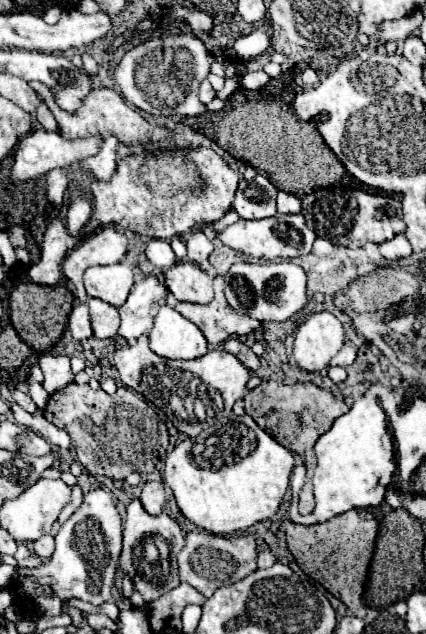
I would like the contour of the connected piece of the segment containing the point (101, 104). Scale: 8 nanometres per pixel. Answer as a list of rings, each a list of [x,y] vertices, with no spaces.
[[[32,82],[30,84],[38,96],[48,104],[48,108],[52,110],[52,114],[56,116],[58,120],[58,128],[60,128],[60,134],[68,140],[76,140],[76,138],[86,138],[86,136],[92,136],[92,134],[102,134],[104,138],[108,134],[116,134],[116,138],[124,144],[142,144],[142,142],[148,142],[148,140],[162,140],[166,138],[170,132],[168,130],[162,130],[158,126],[152,126],[148,124],[136,108],[128,106],[124,102],[124,98],[112,90],[112,88],[98,88],[98,90],[92,90],[86,98],[84,98],[84,104],[74,112],[74,114],[68,114],[64,112],[56,100],[52,100],[52,90],[46,86],[46,84],[38,84],[38,82]]]

